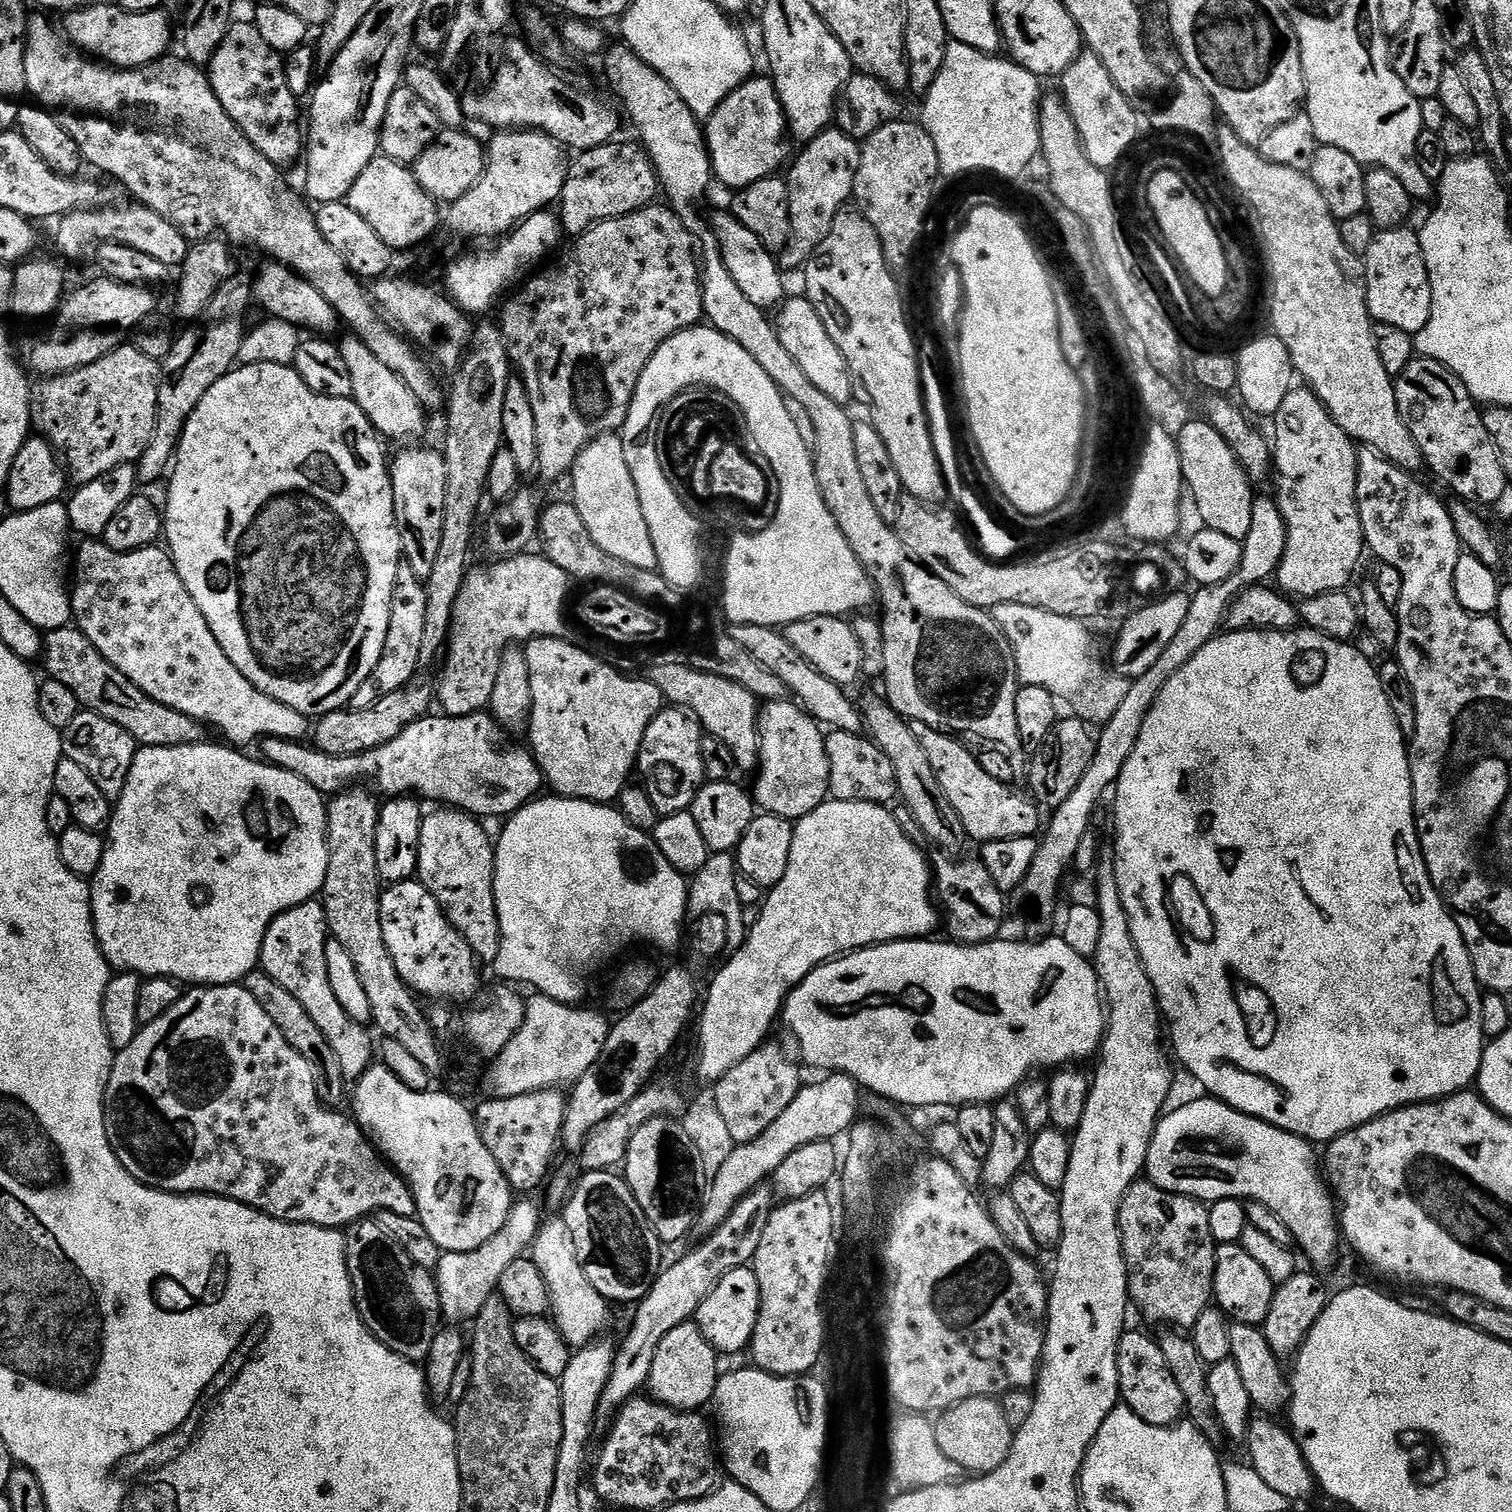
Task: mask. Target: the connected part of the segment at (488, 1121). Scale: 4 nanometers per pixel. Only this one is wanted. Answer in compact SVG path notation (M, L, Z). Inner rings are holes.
M555 1088L522 1094L520 1097L487 1098L475 1105L476 1128L482 1142L494 1154L494 1162L508 1179L513 1193L528 1194L531 1188L545 1183L549 1177L548 1166L558 1152L560 1132L564 1129L566 1096Z

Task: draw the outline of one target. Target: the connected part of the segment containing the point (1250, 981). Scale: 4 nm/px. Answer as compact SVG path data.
M1297 626L1297 627L1295 627L1295 628L1293 628L1293 629L1292 629L1292 631L1291 631L1291 632L1273 632L1273 631L1271 631L1271 630L1265 630L1265 631L1262 631L1262 632L1255 632L1255 631L1254 631L1254 630L1246 630L1246 631L1245 631L1245 632L1230 632L1230 631L1227 631L1227 630L1224 630L1224 631L1221 631L1221 632L1220 632L1220 633L1219 633L1219 634L1217 634L1217 636L1216 636L1216 637L1214 637L1214 639L1212 639L1212 640L1211 640L1211 641L1210 641L1210 642L1206 642L1206 646L1202 646L1202 650L1198 650L1198 654L1194 654L1194 658L1190 658L1190 662L1186 662L1186 666L1182 666L1182 670L1178 670L1178 674L1174 674L1174 678L1170 678L1170 682L1166 682L1166 686L1162 686L1162 694L1158 694L1158 698L1157 698L1157 699L1156 699L1156 701L1155 701L1155 702L1154 702L1154 706L1153 706L1153 707L1152 707L1152 709L1151 709L1151 710L1150 710L1150 714L1146 714L1146 722L1142 722L1142 734L1138 734L1138 742L1134 742L1134 751L1132 751L1132 753L1130 753L1130 758L1126 758L1126 766L1122 766L1122 774L1121 774L1121 775L1120 775L1120 776L1119 776L1119 777L1118 777L1118 779L1117 779L1117 780L1116 780L1116 782L1115 782L1115 785L1114 785L1114 796L1115 796L1115 792L1116 792L1116 860L1115 860L1115 859L1114 859L1114 871L1115 871L1115 873L1116 873L1116 881L1117 881L1117 882L1118 882L1118 890L1119 890L1119 891L1120 891L1120 893L1121 893L1121 894L1122 894L1122 902L1123 902L1123 903L1124 903L1124 909L1125 909L1125 910L1126 910L1126 914L1127 914L1127 915L1128 915L1128 921L1129 921L1129 922L1130 922L1130 930L1131 930L1131 931L1132 931L1132 937L1133 937L1133 938L1134 938L1134 946L1135 946L1135 947L1136 947L1136 949L1137 949L1137 950L1138 950L1138 954L1139 954L1139 955L1140 955L1140 957L1141 957L1141 958L1142 958L1142 962L1143 962L1143 963L1144 963L1144 969L1145 969L1145 970L1146 970L1146 974L1147 974L1147 975L1148 975L1148 977L1149 977L1149 978L1150 978L1150 982L1151 982L1151 983L1152 983L1152 985L1153 985L1153 986L1154 986L1154 990L1155 990L1155 991L1156 991L1156 999L1157 999L1157 1001L1158 1001L1158 1003L1159 1003L1159 1005L1160 1005L1160 1011L1161 1011L1161 1013L1162 1013L1162 1016L1163 1016L1163 1019L1164 1019L1164 1020L1165 1020L1165 1021L1166 1021L1166 1024L1167 1024L1167 1027L1168 1027L1168 1024L1169 1024L1169 1026L1170 1026L1170 1027L1172 1027L1172 1040L1171 1040L1171 1036L1170 1036L1170 1048L1171 1048L1171 1051L1172 1051L1172 1052L1173 1052L1173 1053L1174 1053L1174 1056L1175 1056L1175 1052L1174 1052L1174 1051L1176 1051L1176 1056L1177 1056L1177 1057L1176 1057L1176 1056L1175 1056L1175 1059L1176 1059L1176 1060L1177 1060L1177 1061L1179 1061L1179 1060L1178 1060L1178 1059L1180 1059L1180 1060L1181 1060L1181 1062L1182 1062L1182 1063L1184 1063L1184 1064L1185 1064L1185 1066L1186 1066L1186 1067L1188 1067L1188 1072L1189 1072L1189 1074L1190 1074L1190 1075L1192 1075L1192 1076L1193 1076L1193 1078L1194 1078L1194 1079L1196 1079L1196 1080L1197 1080L1197 1082L1198 1082L1198 1083L1200 1083L1200 1084L1201 1084L1201 1086L1202 1086L1202 1087L1204 1087L1204 1088L1205 1088L1205 1090L1206 1090L1206 1091L1208 1091L1208 1092L1205 1092L1205 1093L1207 1093L1207 1095L1208 1095L1208 1096L1209 1096L1209 1097L1212 1097L1212 1098L1215 1098L1215 1099L1218 1099L1218 1100L1220 1100L1220 1101L1222 1101L1222 1102L1223 1102L1223 1103L1224 1103L1224 1104L1228 1104L1228 1105L1229 1105L1229 1106L1230 1106L1230 1107L1231 1107L1231 1108L1233 1108L1233 1109L1234 1109L1234 1110L1238 1110L1238 1111L1239 1111L1239 1112L1241 1112L1241 1113L1242 1113L1242 1114L1246 1114L1246 1115L1247 1115L1247 1116L1253 1116L1253 1117L1254 1117L1254 1118L1258 1118L1258 1119L1259 1119L1259 1120L1265 1120L1265 1122L1266 1122L1266 1123L1268 1123L1268 1124L1273 1124L1273 1126L1274 1126L1274 1127L1276 1127L1276 1128L1281 1128L1281 1129L1282 1129L1282 1130L1286 1130L1286 1131L1287 1131L1287 1132L1289 1132L1289 1133L1290 1133L1290 1134L1294 1134L1294 1135L1295 1135L1295 1136L1300 1136L1300 1137L1302 1137L1302 1139L1304 1139L1304 1140L1306 1140L1306 1141L1309 1141L1309 1142L1311 1142L1311 1143L1312 1143L1312 1144L1313 1144L1313 1145L1316 1145L1316 1146L1324 1146L1324 1145L1327 1145L1327 1143L1328 1143L1328 1141L1329 1141L1329 1140L1333 1140L1333 1139L1334 1139L1334 1138L1338 1138L1338 1137L1339 1137L1339 1136L1341 1136L1341 1135L1342 1135L1342 1134L1346 1134L1346 1133L1347 1133L1347 1132L1349 1132L1349 1131L1350 1131L1350 1130L1354 1130L1354 1129L1355 1129L1355 1128L1357 1128L1357 1127L1358 1127L1358 1126L1362 1126L1362 1125L1363 1125L1363 1124L1365 1124L1365 1123L1366 1123L1366 1122L1370 1122L1370 1121L1371 1121L1371 1120L1373 1120L1373 1119L1374 1119L1374 1118L1378 1118L1378 1117L1379 1117L1379 1116L1385 1116L1385 1114L1387 1114L1387 1113L1388 1113L1388 1112L1394 1112L1394 1111L1396 1111L1396 1109L1398 1109L1398 1108L1408 1108L1408 1107L1410 1107L1410 1105L1411 1105L1411 1104L1427 1104L1427 1103L1429 1103L1429 1102L1431 1102L1431 1101L1434 1101L1434 1100L1444 1100L1444 1099L1445 1099L1445 1098L1446 1098L1446 1097L1447 1097L1447 1096L1453 1096L1453 1095L1454 1095L1454 1093L1456 1093L1456 1092L1462 1092L1462 1091L1465 1091L1465 1090L1468 1090L1468 1089L1471 1089L1471 1088L1472 1088L1472 1087L1473 1087L1473 1085L1475 1085L1475 1084L1476 1084L1476 1083L1477 1083L1477 1080L1478 1080L1478 1077L1479 1077L1479 1075L1480 1075L1480 1063L1481 1063L1481 1062L1482 1062L1482 1058L1483 1058L1483 1057L1484 1057L1484 1050L1485 1050L1485 1047L1486 1047L1486 1037L1485 1037L1485 1035L1484 1035L1484 1031L1483 1031L1483 1030L1482 1030L1482 1002L1483 1002L1483 1001L1484 1001L1484 996L1483 996L1483 995L1482 995L1482 985L1481 985L1481 983L1480 983L1480 981L1479 981L1479 980L1477 980L1477 978L1476 978L1476 971L1475 971L1475 970L1474 970L1474 966L1473 966L1473 965L1472 965L1472 959L1471 959L1471 958L1470 958L1470 954L1469 954L1469 953L1468 953L1468 947L1467 947L1467 946L1466 946L1466 942L1465 942L1465 941L1464 941L1464 939L1463 939L1463 938L1462 938L1462 934L1461 934L1461 933L1460 933L1460 931L1459 931L1459 930L1458 930L1458 926L1457 926L1457 925L1456 925L1456 918L1455 918L1455 916L1453 916L1453 915L1452 915L1452 913L1451 913L1451 912L1449 912L1449 910L1448 910L1448 907L1447 907L1447 906L1446 906L1446 905L1445 905L1445 904L1444 904L1444 899L1442 899L1442 898L1441 898L1441 897L1440 897L1440 891L1439 891L1439 890L1438 890L1438 889L1436 889L1436 887L1434 887L1434 885L1433 885L1433 884L1432 884L1432 879L1431 879L1431 878L1430 878L1430 874L1429 874L1429 873L1428 873L1428 871L1427 871L1427 870L1426 870L1426 862L1425 862L1425 861L1424 861L1424 859L1423 859L1423 858L1422 858L1422 854L1421 854L1421 853L1420 853L1420 839L1419 839L1419 838L1418 838L1418 834L1417 834L1417 833L1416 833L1416 815L1414 815L1414 813L1412 813L1412 775L1411 775L1411 774L1410 774L1410 762L1409 762L1409 761L1408 761L1408 749L1409 749L1409 745L1408 745L1408 744L1407 744L1407 743L1406 743L1406 739L1405 739L1405 738L1404 738L1404 736L1403 736L1403 734L1402 734L1402 730L1401 730L1401 729L1400 729L1400 728L1399 728L1399 724L1398 724L1398 722L1396 722L1396 721L1395 721L1395 716L1394 716L1394 712L1393 712L1393 711L1392 711L1392 709L1391 709L1391 708L1390 708L1390 703L1389 703L1389 699L1388 699L1388 698L1386 698L1386 693L1385 693L1385 691L1384 691L1384 690L1383 690L1383 688L1382 688L1382 682L1381 682L1381 681L1380 681L1380 680L1379 680L1379 674L1378 674L1378 672L1377 672L1377 669L1378 669L1378 668L1377 668L1377 665L1376 665L1376 664L1375 664L1375 663L1374 663L1374 664L1373 664L1373 665L1372 665L1372 664L1371 664L1371 662L1370 662L1370 661L1368 661L1368 660L1367 660L1367 658L1366 658L1366 657L1364 657L1364 656L1363 656L1363 654L1362 654L1362 653L1360 653L1360 652L1359 652L1359 650L1358 650L1358 649L1356 649L1356 648L1355 648L1355 646L1354 646L1354 645L1355 645L1355 643L1352 643L1352 642L1345 642L1345 641L1343 641L1343 640L1335 640L1335 639L1334 639L1334 638L1330 638L1330 637L1329 637L1329 636L1327 636L1327 635L1326 635L1326 634L1322 634L1322 633L1321 633L1321 632L1316 632L1316 631L1314 631L1314 630L1313 630L1313 629L1312 629L1312 628L1309 628L1309 627L1307 627L1307 626Z

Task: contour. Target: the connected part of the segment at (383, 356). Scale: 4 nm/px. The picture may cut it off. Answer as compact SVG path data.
M32 14L28 17L28 34L26 37L26 51L24 53L24 65L26 66L26 86L28 87L27 95L39 107L45 108L47 112L56 121L58 126L62 126L62 130L66 130L66 134L70 134L70 138L74 138L74 142L78 142L78 150L81 157L85 161L88 160L100 172L105 172L113 181L121 180L128 187L128 192L133 201L139 202L144 207L154 210L154 214L162 214L162 218L166 222L170 222L178 229L187 240L190 242L199 242L207 240L213 234L220 233L223 239L236 244L253 244L260 252L265 252L268 258L271 258L275 263L285 264L287 268L297 272L299 276L309 280L314 286L314 290L318 290L318 294L322 294L322 298L326 298L326 302L332 304L332 308L336 311L337 317L341 321L348 323L347 331L351 335L357 336L362 342L366 342L366 346L370 346L370 351L385 364L389 370L394 370L394 374L398 374L398 378L402 378L406 382L406 386L410 386L410 390L414 393L414 398L420 400L420 405L425 410L431 409L431 404L443 405L446 400L446 392L440 389L440 380L435 376L433 365L418 351L415 343L409 340L407 336L396 331L383 316L380 315L376 302L372 298L372 293L366 287L365 281L359 276L348 271L346 262L342 258L342 254L338 254L338 250L334 250L334 246L330 246L330 242L326 242L326 238L322 238L322 232L318 230L318 222L316 221L315 211L310 207L309 201L305 199L299 191L291 192L284 185L284 180L280 177L281 169L277 165L272 164L262 155L259 150L250 142L250 138L246 138L246 134L242 134L242 130L238 130L238 126L234 122L234 118L230 118L230 114L226 114L226 110L222 110L222 102L218 102L218 98L214 94L214 90L210 86L207 75L197 65L190 63L183 58L175 60L172 54L165 55L159 60L155 60L152 64L146 64L143 68L113 68L83 52L64 35L59 27L56 28L47 20L49 17L44 14Z

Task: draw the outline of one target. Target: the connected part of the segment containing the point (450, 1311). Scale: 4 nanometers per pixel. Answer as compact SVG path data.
M520 1198L513 1203L506 1226L502 1226L502 1230L498 1230L490 1242L482 1242L482 1246L474 1250L444 1252L441 1255L434 1275L440 1299L440 1315L449 1325L463 1325L463 1320L475 1321L482 1306L486 1306L490 1297L497 1295L502 1274L506 1274L506 1269L514 1266L514 1262L529 1251L540 1230L542 1215L539 1202L528 1199L532 1198Z

